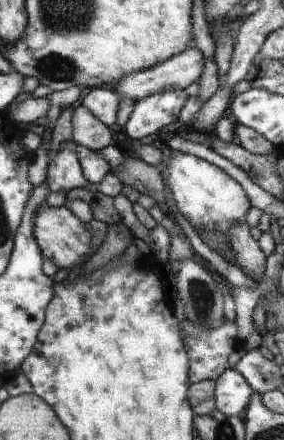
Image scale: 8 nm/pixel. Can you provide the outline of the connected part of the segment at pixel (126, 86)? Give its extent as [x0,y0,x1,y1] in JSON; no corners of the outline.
[112,46,203,102]

